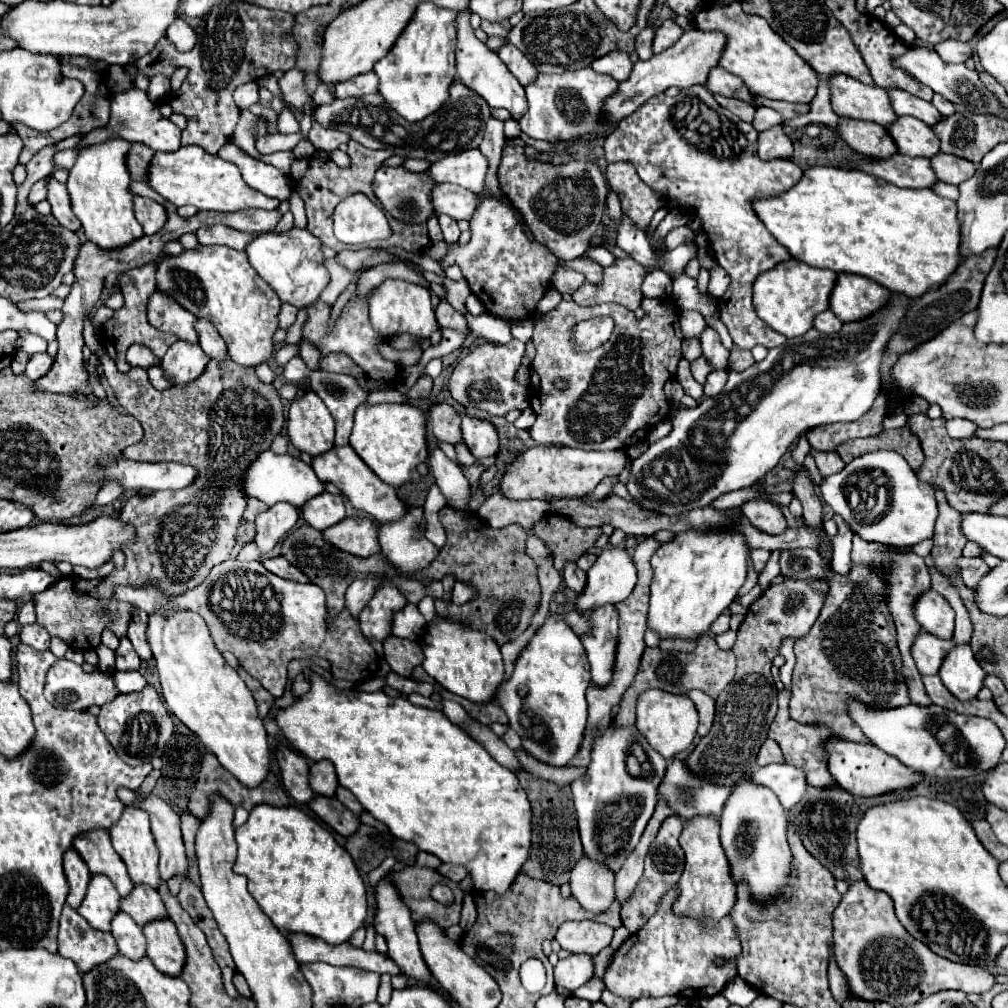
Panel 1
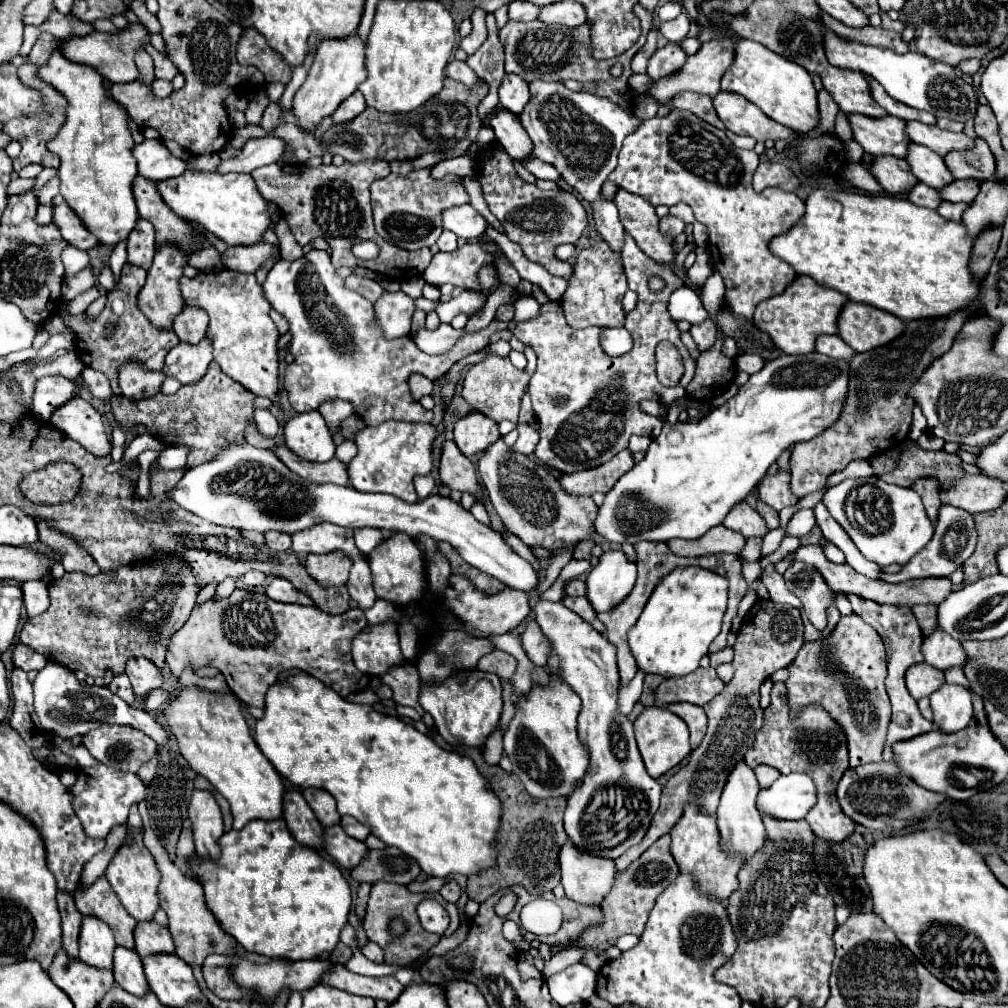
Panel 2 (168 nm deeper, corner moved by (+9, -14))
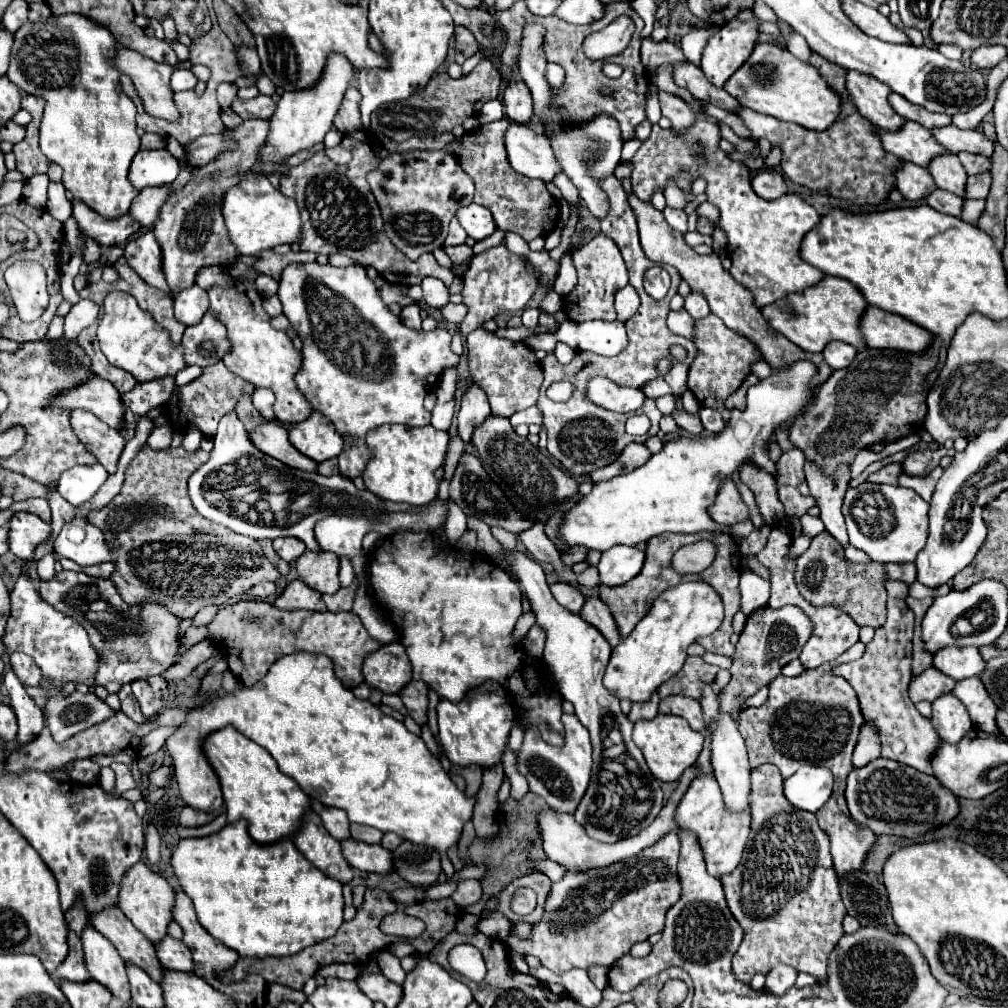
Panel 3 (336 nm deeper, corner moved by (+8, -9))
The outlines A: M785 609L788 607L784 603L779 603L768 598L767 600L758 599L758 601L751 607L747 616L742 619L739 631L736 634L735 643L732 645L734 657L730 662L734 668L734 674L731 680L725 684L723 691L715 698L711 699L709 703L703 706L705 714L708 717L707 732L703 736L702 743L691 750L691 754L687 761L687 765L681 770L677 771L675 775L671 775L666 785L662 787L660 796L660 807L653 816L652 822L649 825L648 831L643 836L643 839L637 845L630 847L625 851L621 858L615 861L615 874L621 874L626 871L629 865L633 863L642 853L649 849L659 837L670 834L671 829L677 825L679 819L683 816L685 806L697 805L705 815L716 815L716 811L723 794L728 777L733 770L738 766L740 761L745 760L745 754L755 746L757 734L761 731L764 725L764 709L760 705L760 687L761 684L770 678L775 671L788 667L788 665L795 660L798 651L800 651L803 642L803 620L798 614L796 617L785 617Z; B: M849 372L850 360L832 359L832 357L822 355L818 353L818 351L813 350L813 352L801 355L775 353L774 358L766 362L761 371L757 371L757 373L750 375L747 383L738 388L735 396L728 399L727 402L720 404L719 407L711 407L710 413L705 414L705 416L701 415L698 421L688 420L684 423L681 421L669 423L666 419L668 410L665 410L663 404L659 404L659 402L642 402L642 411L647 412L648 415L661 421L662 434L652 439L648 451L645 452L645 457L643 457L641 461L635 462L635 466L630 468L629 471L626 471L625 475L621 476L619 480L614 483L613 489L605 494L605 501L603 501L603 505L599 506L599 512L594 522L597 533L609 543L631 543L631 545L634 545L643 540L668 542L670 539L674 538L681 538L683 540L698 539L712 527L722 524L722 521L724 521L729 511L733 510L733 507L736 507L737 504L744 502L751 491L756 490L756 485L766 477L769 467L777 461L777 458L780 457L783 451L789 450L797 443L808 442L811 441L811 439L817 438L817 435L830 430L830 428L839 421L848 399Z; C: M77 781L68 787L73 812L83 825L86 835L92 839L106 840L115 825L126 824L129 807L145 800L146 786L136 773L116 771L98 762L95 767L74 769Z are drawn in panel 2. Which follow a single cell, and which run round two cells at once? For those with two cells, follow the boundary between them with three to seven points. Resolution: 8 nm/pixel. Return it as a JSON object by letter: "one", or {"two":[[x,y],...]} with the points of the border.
{"A":"one","B":"one","C":"one"}

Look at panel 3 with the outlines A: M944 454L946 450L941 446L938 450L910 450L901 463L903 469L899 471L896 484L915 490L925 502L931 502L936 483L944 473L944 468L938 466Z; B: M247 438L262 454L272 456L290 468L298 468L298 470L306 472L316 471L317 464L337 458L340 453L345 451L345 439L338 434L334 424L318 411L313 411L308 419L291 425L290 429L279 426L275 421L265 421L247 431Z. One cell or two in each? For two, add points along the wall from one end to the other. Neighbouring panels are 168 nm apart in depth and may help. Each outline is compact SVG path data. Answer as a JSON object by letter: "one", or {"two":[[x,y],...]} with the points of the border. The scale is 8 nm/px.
{"A":{"two":[[938,466],[924,474],[911,474],[902,469]]},"B":{"two":[[289,429],[288,439],[290,443],[317,463]]}}

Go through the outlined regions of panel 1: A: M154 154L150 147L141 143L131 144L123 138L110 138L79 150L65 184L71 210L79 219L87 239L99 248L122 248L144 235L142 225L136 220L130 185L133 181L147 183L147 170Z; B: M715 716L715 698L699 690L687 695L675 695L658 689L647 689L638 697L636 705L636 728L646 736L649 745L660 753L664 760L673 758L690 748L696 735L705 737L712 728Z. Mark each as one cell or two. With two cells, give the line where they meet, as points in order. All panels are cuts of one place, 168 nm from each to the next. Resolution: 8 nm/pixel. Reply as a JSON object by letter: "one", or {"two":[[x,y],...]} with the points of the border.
{"A":{"two":[[131,144],[126,152],[126,166],[132,181]]},"B":{"two":[[687,695],[698,714],[697,734]]}}

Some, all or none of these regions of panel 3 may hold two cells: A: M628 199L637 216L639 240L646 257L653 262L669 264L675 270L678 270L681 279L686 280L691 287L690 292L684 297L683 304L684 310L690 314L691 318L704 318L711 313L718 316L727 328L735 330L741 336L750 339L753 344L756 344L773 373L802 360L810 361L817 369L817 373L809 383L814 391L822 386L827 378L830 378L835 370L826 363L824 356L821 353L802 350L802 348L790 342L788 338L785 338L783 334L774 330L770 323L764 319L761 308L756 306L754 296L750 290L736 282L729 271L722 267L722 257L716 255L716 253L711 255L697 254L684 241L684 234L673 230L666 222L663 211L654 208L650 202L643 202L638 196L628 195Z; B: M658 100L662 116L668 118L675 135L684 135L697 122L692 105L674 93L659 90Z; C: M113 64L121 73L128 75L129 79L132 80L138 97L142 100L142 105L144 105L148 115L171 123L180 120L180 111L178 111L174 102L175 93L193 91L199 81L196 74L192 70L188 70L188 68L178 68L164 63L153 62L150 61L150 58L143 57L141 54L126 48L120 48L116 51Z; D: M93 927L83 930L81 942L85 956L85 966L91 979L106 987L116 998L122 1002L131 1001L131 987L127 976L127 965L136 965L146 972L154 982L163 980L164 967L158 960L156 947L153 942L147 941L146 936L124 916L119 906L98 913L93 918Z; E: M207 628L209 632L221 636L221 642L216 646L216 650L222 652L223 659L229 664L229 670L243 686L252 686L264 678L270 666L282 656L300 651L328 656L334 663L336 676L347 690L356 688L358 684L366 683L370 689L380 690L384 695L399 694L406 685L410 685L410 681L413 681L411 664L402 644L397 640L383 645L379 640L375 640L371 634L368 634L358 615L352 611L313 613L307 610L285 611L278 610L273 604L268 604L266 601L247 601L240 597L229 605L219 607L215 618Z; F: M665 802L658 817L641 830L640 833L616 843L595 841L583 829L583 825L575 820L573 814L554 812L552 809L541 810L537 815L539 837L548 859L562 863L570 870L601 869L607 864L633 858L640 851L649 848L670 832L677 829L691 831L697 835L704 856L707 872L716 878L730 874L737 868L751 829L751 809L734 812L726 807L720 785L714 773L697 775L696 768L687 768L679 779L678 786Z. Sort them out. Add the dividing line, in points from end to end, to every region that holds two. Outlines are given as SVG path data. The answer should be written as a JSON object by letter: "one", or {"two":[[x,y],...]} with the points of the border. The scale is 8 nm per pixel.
{"A":{"two":[[691,289],[698,290],[704,296],[711,312]]},"B":"one","C":{"two":[[175,67],[170,74],[170,86],[174,93]]},"D":{"two":[[92,928],[110,942],[126,965]]},"E":{"two":[[383,645],[370,653],[362,662],[361,673],[364,682]]},"F":{"two":[[697,776],[690,782],[675,809],[674,818],[678,827]]}}

